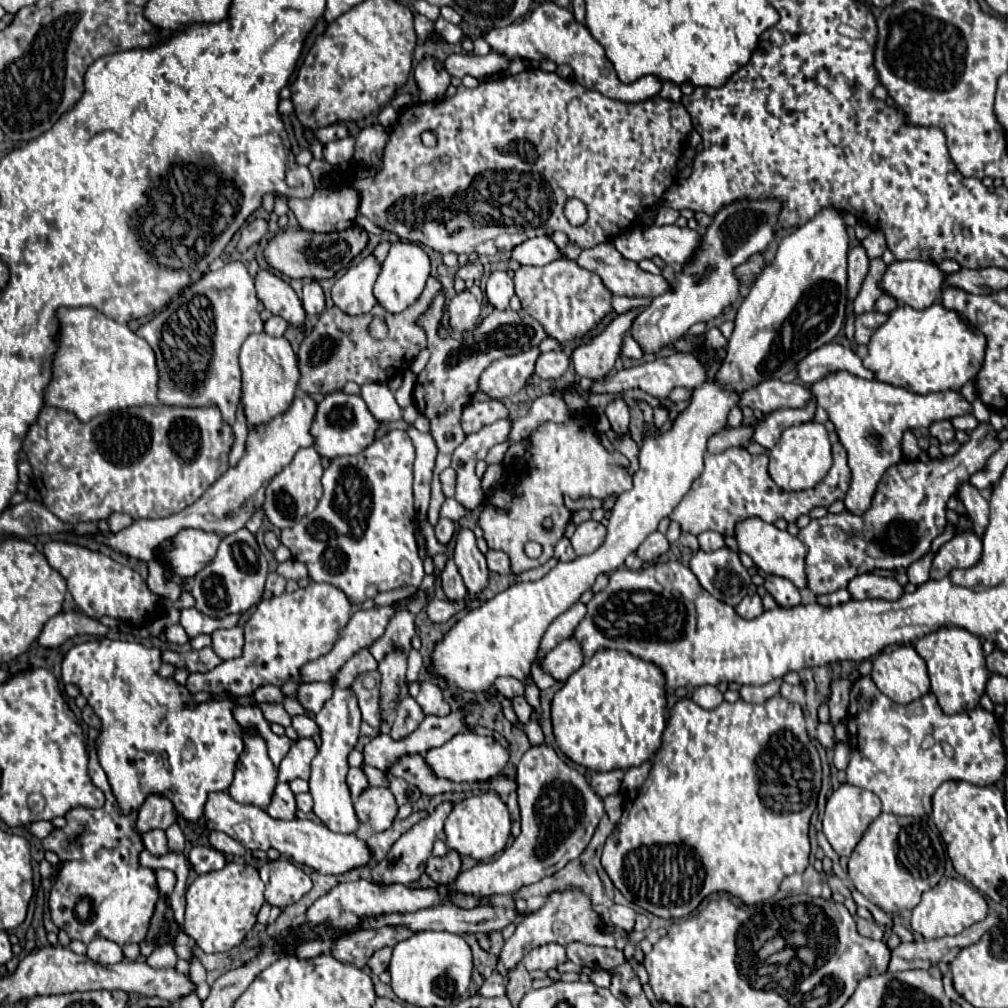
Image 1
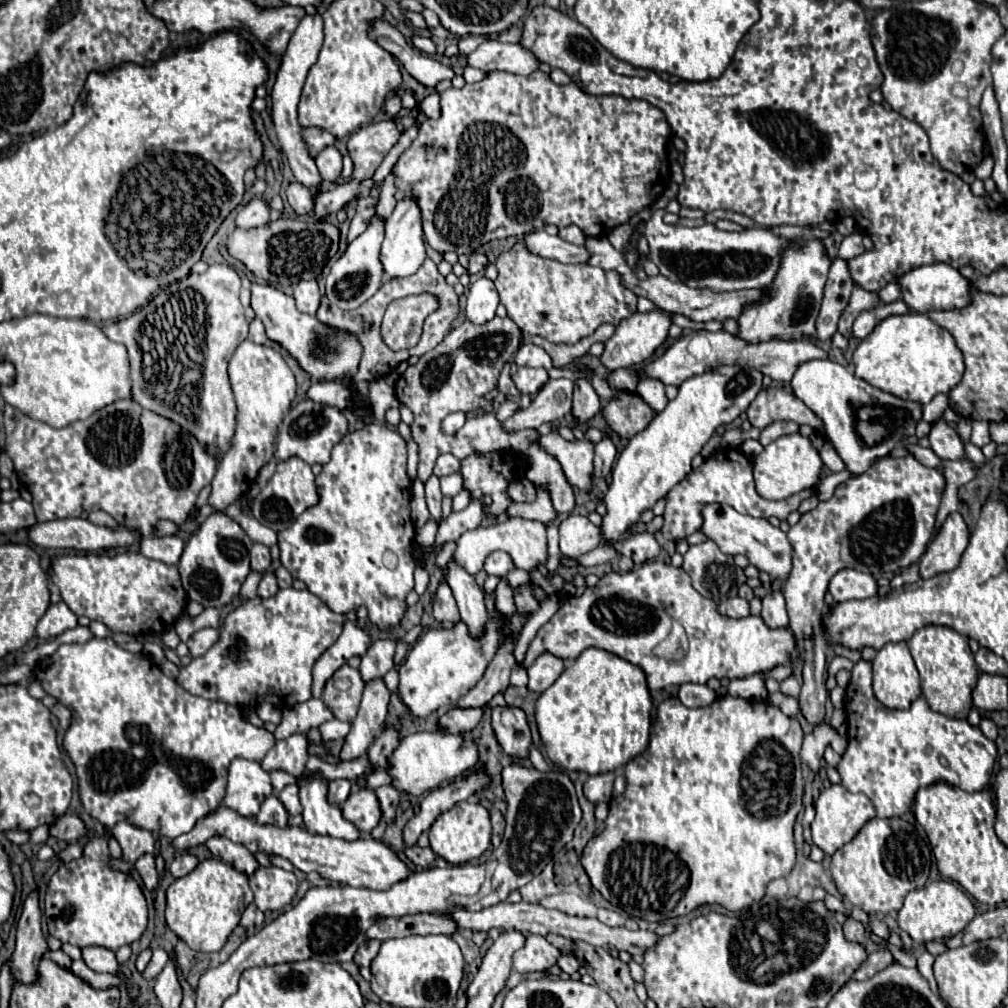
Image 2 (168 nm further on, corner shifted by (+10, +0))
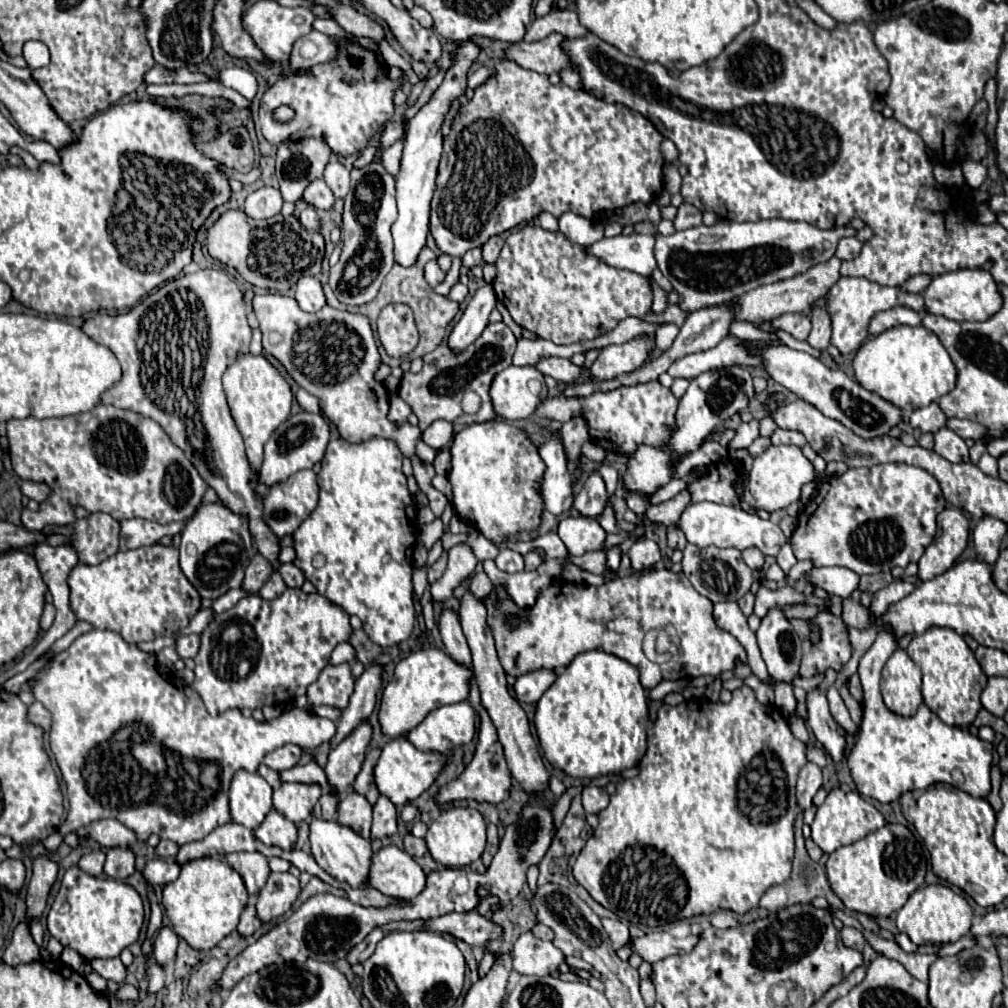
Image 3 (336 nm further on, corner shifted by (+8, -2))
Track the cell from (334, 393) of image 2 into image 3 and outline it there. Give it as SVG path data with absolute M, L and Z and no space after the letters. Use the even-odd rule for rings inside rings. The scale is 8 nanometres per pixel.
M298 389L296 393L296 401L300 403L300 407L308 413L318 413L320 411L320 401L318 397L312 397L312 393L308 393L306 389Z

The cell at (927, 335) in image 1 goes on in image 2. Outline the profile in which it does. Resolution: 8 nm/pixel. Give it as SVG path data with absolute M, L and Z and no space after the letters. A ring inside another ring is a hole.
M924 313L892 315L880 321L876 329L860 341L852 361L856 377L868 381L884 393L922 405L930 403L938 393L948 393L964 375L962 353L958 351L954 337L930 321Z

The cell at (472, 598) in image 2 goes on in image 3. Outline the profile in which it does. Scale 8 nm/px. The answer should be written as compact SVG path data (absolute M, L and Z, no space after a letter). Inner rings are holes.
M466 591L460 597L460 623L464 629L464 635L468 639L470 651L472 651L472 665L474 665L474 677L476 677L476 685L480 689L480 697L482 697L482 705L488 711L496 731L498 731L498 739L504 747L504 755L506 755L506 763L510 767L512 777L526 789L526 791L542 791L548 783L548 771L542 763L542 757L538 753L538 745L534 741L534 737L530 735L530 723L528 717L524 713L524 709L520 707L520 703L508 693L506 689L506 673L496 657L496 647L494 647L494 637L492 631L488 629L486 617L486 605L482 599L478 599L474 593Z

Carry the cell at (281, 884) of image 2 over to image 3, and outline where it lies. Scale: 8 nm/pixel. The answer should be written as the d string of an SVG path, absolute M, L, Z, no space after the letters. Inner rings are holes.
M270 873L266 885L258 895L258 917L268 923L280 915L284 915L300 893L300 883L290 873Z

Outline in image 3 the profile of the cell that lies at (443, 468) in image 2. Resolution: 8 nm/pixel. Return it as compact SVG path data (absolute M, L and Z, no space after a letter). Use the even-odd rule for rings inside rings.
M444 447L438 455L436 455L436 459L434 459L434 469L436 469L436 473L438 475L448 475L448 469L452 467L452 463L450 463L450 453L448 453L448 449Z

